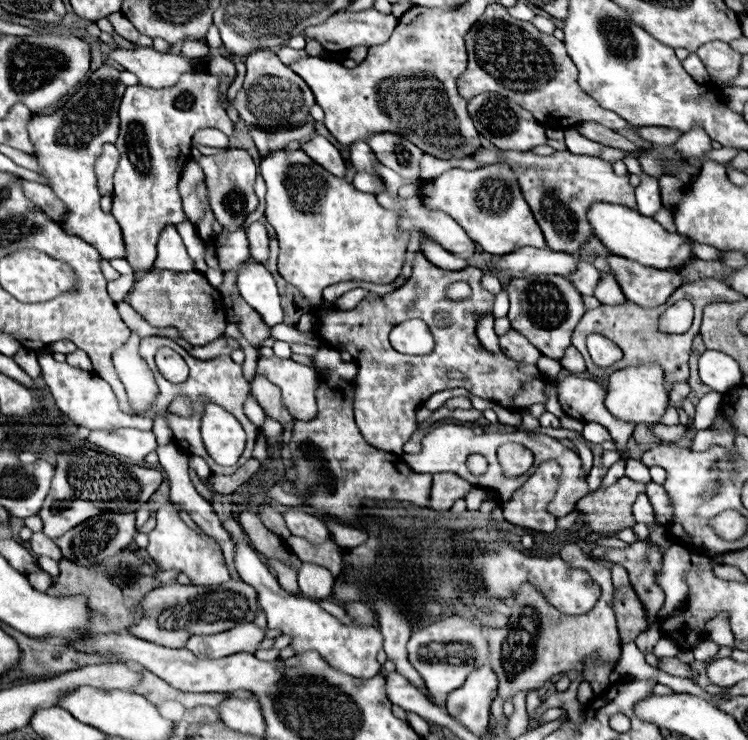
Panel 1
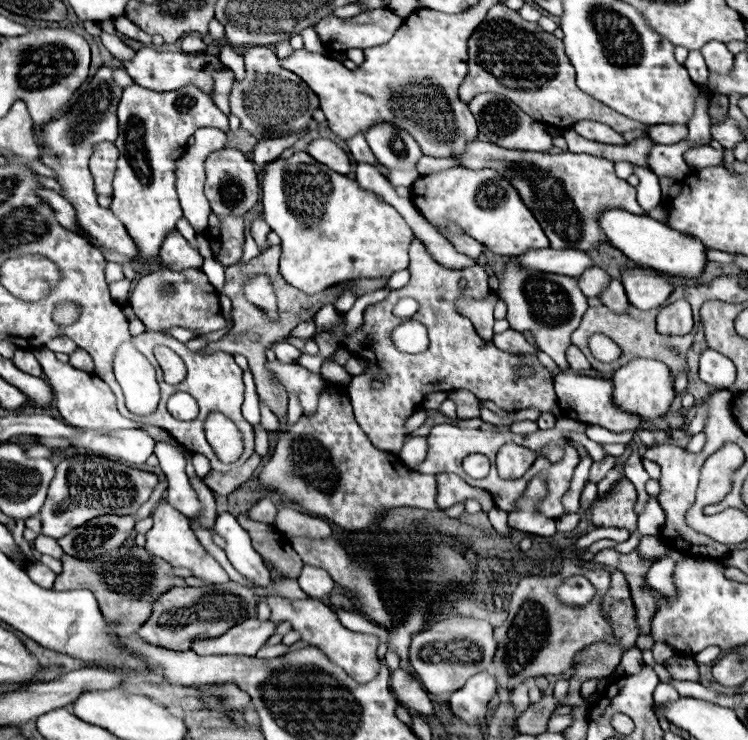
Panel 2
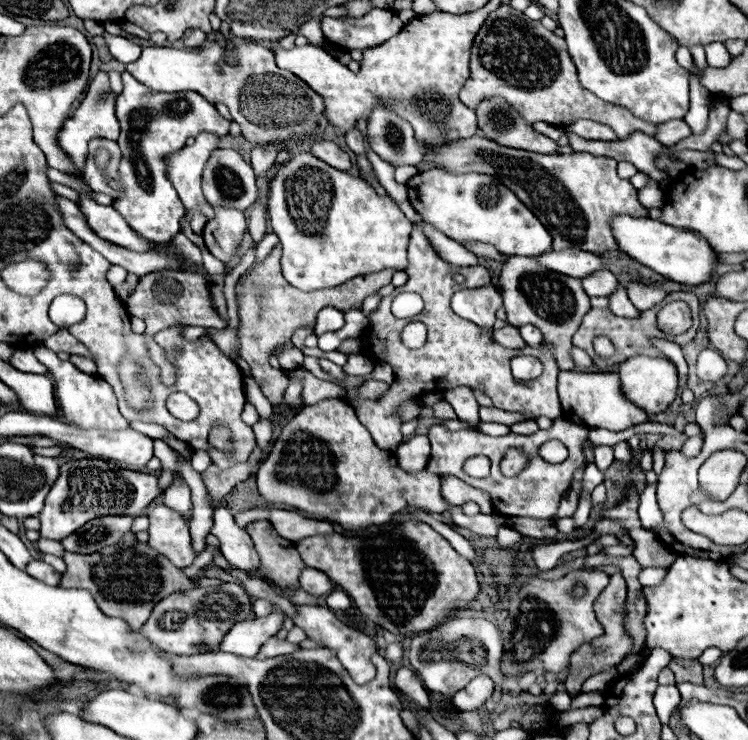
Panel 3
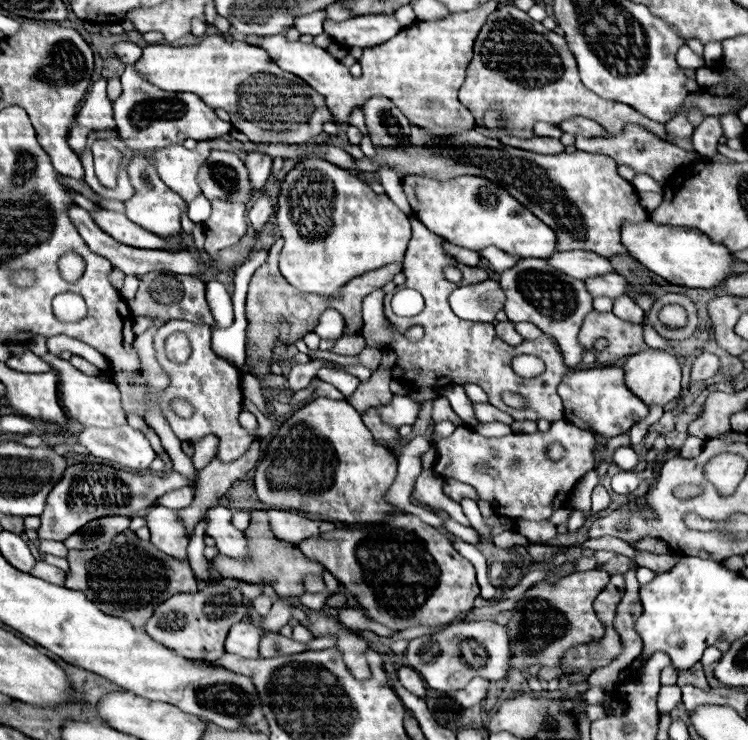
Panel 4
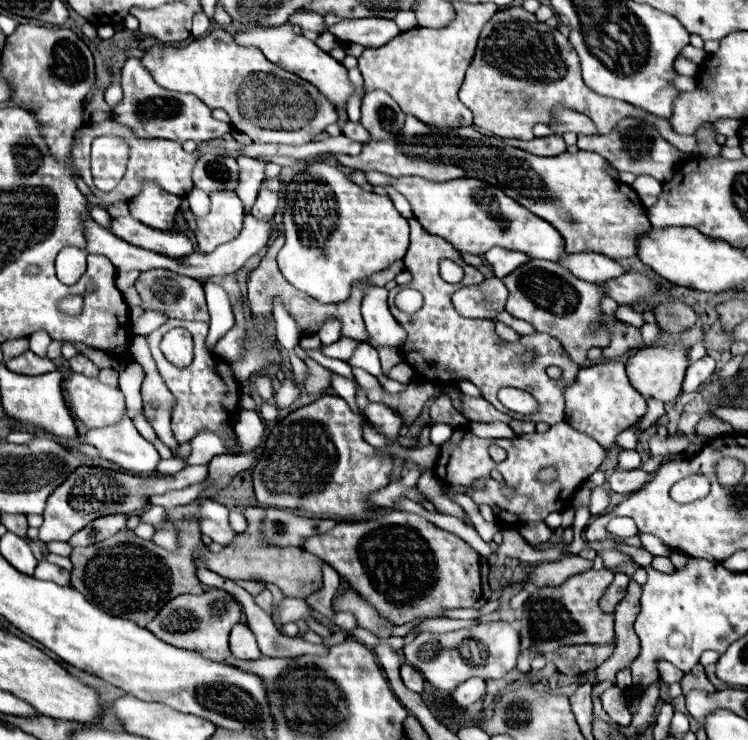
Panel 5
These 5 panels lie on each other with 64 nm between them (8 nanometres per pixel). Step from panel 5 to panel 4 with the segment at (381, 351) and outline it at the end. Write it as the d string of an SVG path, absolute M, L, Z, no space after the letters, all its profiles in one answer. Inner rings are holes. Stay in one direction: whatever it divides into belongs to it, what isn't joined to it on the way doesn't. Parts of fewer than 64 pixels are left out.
M384 348L378 370L367 382L361 383L348 400L356 411L362 413L370 407L378 406L378 404L390 403L393 394L389 388L392 376L388 374L388 366L394 366L394 364L396 364L396 354L388 348Z

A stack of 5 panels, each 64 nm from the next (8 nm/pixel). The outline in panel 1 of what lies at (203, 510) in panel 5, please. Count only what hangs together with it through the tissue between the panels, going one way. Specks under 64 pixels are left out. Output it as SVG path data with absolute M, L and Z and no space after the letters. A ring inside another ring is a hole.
M226 518L222 520L222 528L228 530L230 540L234 544L234 566L236 572L240 574L240 578L244 582L248 582L250 586L256 588L258 592L258 602L262 606L262 610L268 616L268 628L280 628L282 634L292 636L292 648L296 652L306 652L306 650L316 650L322 654L322 658L332 664L332 668L342 670L344 674L350 674L354 678L362 678L368 680L372 676L376 676L380 672L380 664L376 660L378 650L382 648L382 634L376 626L376 618L372 614L372 610L362 604L362 602L350 602L346 604L346 612L358 622L356 626L344 626L338 618L334 618L332 614L328 614L316 600L310 598L298 598L292 596L288 592L284 592L278 586L278 580L270 574L270 570L266 568L266 564L262 562L260 554L250 546L244 530L240 528L240 524L234 518Z

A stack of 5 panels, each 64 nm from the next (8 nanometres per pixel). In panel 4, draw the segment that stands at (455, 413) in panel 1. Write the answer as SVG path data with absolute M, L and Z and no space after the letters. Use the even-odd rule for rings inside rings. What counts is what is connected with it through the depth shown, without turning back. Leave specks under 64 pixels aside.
M446 386L442 392L444 392L444 396L450 400L454 412L464 420L466 426L476 426L476 424L478 424L478 420L474 418L472 402L470 402L470 398L466 396L466 392L462 390L462 386Z

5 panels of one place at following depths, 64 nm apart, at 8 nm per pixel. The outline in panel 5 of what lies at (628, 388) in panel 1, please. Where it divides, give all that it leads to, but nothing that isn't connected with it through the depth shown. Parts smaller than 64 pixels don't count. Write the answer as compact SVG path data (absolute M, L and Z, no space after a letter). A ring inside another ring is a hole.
M682 344L648 346L648 348L638 350L626 362L626 372L628 372L632 386L636 386L636 390L640 390L640 394L652 396L662 402L674 402L678 398L678 394L682 392L682 380L684 380L686 368L688 368L688 348Z

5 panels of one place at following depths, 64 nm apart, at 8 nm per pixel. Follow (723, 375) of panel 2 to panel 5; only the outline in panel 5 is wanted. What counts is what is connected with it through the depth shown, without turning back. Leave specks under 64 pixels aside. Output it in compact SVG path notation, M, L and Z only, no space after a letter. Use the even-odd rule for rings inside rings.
M704 356L704 358L696 360L686 370L686 378L684 378L684 384L682 384L682 392L696 392L706 380L710 380L710 376L714 372L716 372L714 358Z

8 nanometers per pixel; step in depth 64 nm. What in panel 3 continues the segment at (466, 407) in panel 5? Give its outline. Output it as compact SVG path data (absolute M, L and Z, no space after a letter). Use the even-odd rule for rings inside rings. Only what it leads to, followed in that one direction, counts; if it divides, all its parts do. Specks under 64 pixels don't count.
M480 406L480 420L482 420L482 422L500 422L500 424L512 426L514 422L522 422L522 420L526 420L526 418L524 418L522 414L512 414L512 412L506 412L506 410Z

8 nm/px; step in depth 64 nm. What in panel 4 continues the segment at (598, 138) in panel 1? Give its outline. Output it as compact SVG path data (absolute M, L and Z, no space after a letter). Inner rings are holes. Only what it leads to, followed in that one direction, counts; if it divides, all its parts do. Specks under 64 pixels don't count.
M574 116L574 118L568 118L568 120L564 120L558 128L560 128L562 132L580 134L580 136L586 136L586 138L608 136L608 132L606 132L604 128L600 128L600 124L598 124L598 122L588 120L588 118L584 118L584 116Z

